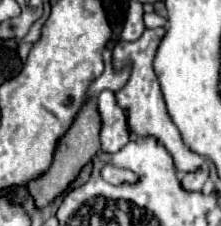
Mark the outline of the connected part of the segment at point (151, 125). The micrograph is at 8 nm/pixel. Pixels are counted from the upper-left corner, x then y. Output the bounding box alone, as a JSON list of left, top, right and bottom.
[113,27,205,173]

